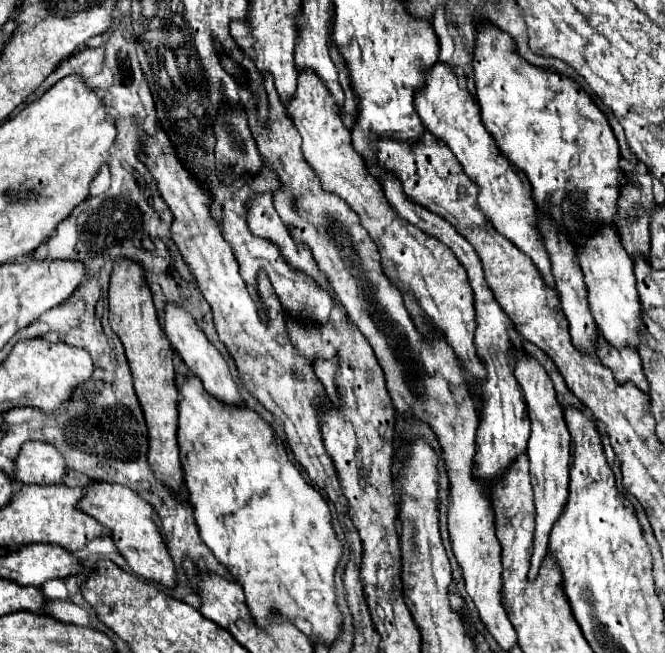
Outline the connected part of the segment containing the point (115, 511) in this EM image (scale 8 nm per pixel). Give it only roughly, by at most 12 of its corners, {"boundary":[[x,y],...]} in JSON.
{"boundary":[[90,485],[78,507],[110,529],[136,575],[174,589],[154,507],[126,485]]}

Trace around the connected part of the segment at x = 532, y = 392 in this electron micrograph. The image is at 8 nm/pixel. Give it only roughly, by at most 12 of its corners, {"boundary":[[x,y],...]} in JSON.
{"boundary":[[516,355],[536,505],[528,579],[568,497],[570,433],[546,371]]}

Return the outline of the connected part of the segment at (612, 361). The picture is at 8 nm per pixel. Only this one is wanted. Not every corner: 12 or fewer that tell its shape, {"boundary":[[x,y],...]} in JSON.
{"boundary":[[600,341],[598,357],[618,383],[648,393],[642,359],[634,349]]}

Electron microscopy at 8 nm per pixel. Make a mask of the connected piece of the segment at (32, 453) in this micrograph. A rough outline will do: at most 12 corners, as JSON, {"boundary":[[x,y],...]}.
{"boundary":[[26,441],[14,465],[20,483],[60,483],[68,469],[62,453]]}

